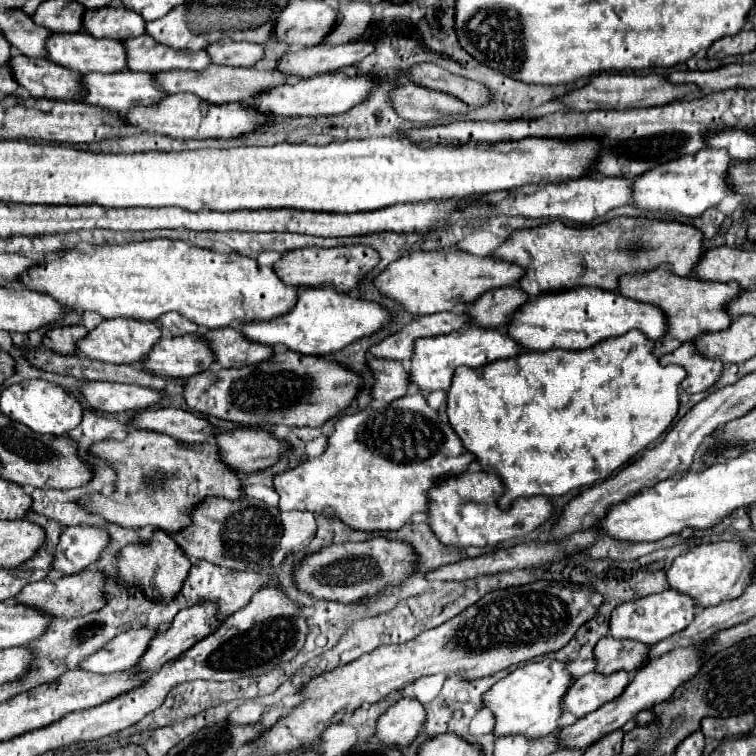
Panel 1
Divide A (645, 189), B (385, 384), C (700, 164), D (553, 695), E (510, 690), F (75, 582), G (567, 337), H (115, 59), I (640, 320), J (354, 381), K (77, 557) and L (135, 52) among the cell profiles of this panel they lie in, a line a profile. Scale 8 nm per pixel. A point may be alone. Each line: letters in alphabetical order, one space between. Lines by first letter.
A C
B
D E
F
G I
H
J
K
L

